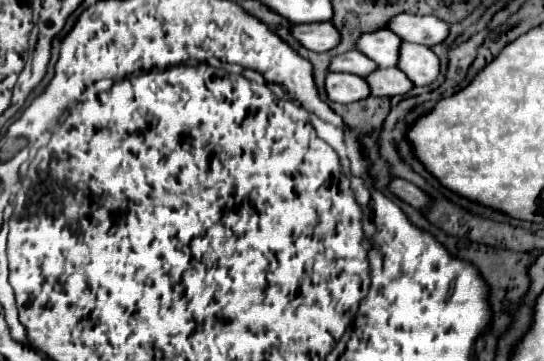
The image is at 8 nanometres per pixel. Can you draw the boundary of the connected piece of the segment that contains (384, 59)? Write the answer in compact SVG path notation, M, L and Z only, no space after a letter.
M381 28L381 32L371 32L361 36L357 48L365 52L371 60L375 60L379 68L391 68L397 66L401 44L403 40L395 32L389 32L389 28Z

